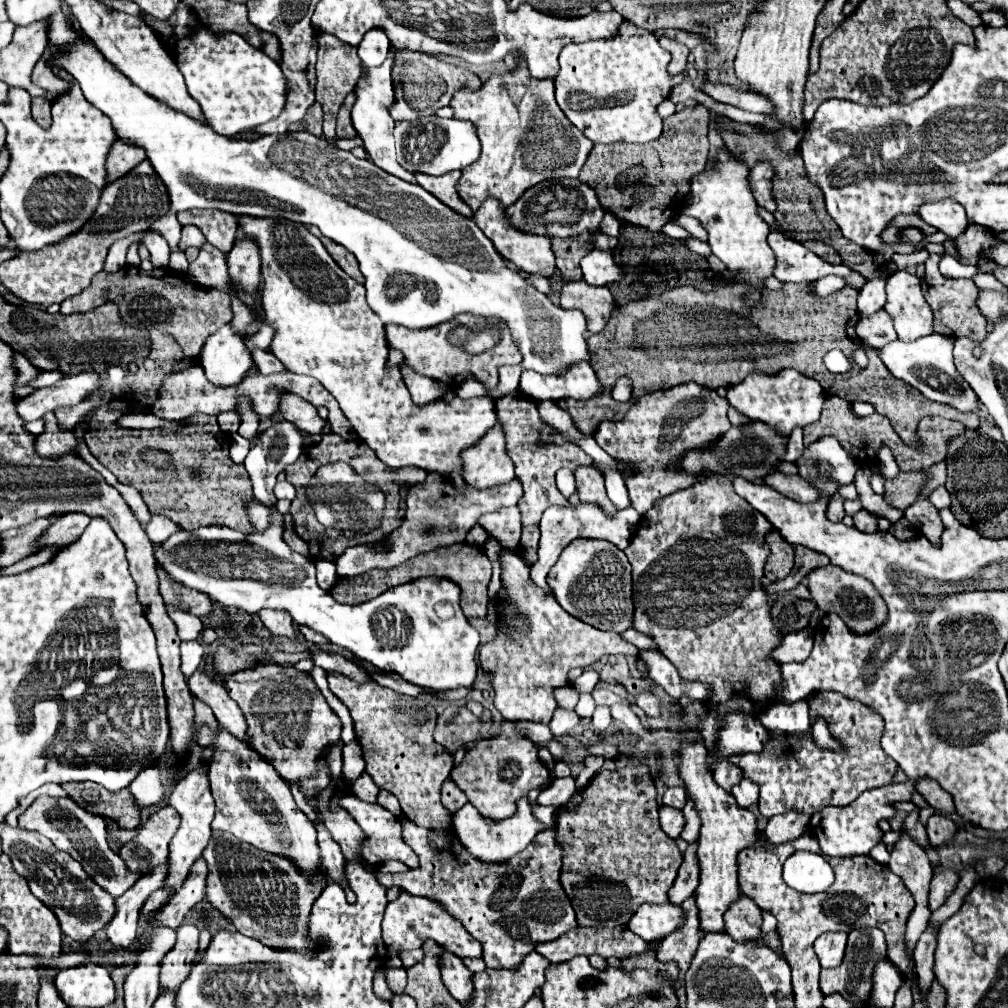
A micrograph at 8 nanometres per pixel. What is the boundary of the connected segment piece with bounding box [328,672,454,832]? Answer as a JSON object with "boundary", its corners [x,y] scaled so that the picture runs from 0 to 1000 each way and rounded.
{"boundary":[[[333,667],[325,669],[325,679],[349,708],[353,734],[359,740],[363,766],[369,774],[395,792],[399,806],[413,819],[437,825],[448,823],[448,808],[437,796],[437,782],[444,774],[450,754],[442,742],[431,736],[433,704],[427,694],[423,690],[399,690],[373,677],[355,679]]]}

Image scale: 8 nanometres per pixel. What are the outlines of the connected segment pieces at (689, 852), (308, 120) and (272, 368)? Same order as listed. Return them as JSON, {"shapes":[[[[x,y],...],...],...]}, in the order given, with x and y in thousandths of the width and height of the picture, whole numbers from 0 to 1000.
{"shapes":[[[[690,835],[683,837],[681,845],[679,845],[679,855],[673,863],[673,869],[667,877],[667,881],[663,883],[663,893],[667,897],[677,897],[683,889],[688,887],[690,879],[692,879],[692,869],[694,869],[694,861],[692,861],[692,851],[690,851]]],[[[312,101],[306,113],[302,115],[302,119],[288,125],[288,129],[306,129],[306,131],[313,131],[313,135],[319,135],[319,105]]],[[[252,347],[252,349],[250,349],[250,355],[252,355],[252,361],[254,361],[256,369],[260,369],[260,371],[272,371],[272,369],[284,367],[284,365],[274,357],[274,353],[270,353],[270,349]]]]}

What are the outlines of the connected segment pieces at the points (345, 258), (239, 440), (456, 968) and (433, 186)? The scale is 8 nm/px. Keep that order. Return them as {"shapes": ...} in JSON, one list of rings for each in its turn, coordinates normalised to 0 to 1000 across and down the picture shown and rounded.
{"shapes":[[[[317,234],[317,238],[319,238],[319,242],[323,244],[323,248],[327,250],[327,254],[333,258],[333,262],[345,272],[345,274],[349,274],[351,278],[357,278],[357,280],[361,280],[361,274],[359,274],[359,270],[355,268],[355,262],[353,262],[353,256],[341,246],[341,244],[337,244],[337,242],[331,242],[329,238],[325,238],[325,236],[321,236],[321,234]]],[[[236,430],[229,432],[229,434],[230,439],[227,446],[228,453],[233,459],[241,459],[248,446],[249,438],[242,436]]],[[[438,940],[437,948],[437,964],[438,964],[438,974],[444,980],[444,984],[460,996],[464,988],[468,986],[468,964],[458,956],[458,952],[450,946],[444,946],[442,940]]],[[[448,169],[444,173],[438,175],[427,175],[427,173],[413,173],[413,181],[417,185],[421,185],[425,190],[429,190],[433,196],[437,196],[437,200],[444,202],[448,208],[460,212],[460,214],[468,214],[468,208],[456,198],[454,190],[452,190],[452,181],[456,177],[456,169]]]]}

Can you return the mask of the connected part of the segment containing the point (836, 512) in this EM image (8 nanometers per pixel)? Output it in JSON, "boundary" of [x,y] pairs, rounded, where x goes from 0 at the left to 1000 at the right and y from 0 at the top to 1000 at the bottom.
{"boundary":[[[825,494],[823,500],[821,500],[821,506],[819,506],[819,512],[823,518],[835,518],[837,514],[837,502],[835,502],[835,496],[833,494]]]}

